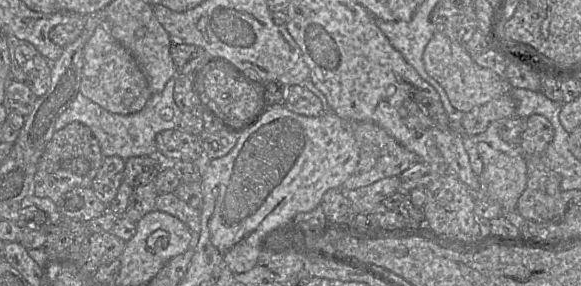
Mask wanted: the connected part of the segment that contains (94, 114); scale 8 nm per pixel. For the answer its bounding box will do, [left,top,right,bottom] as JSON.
[55,75,183,160]

